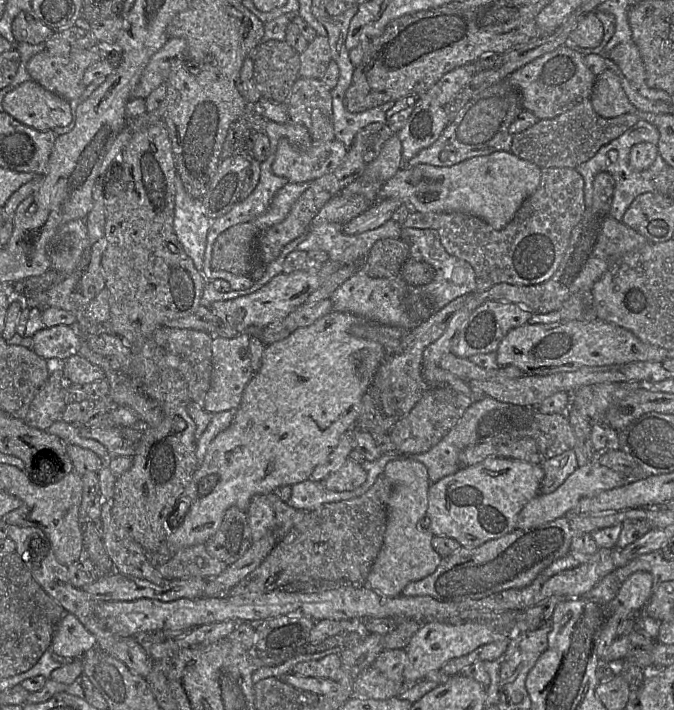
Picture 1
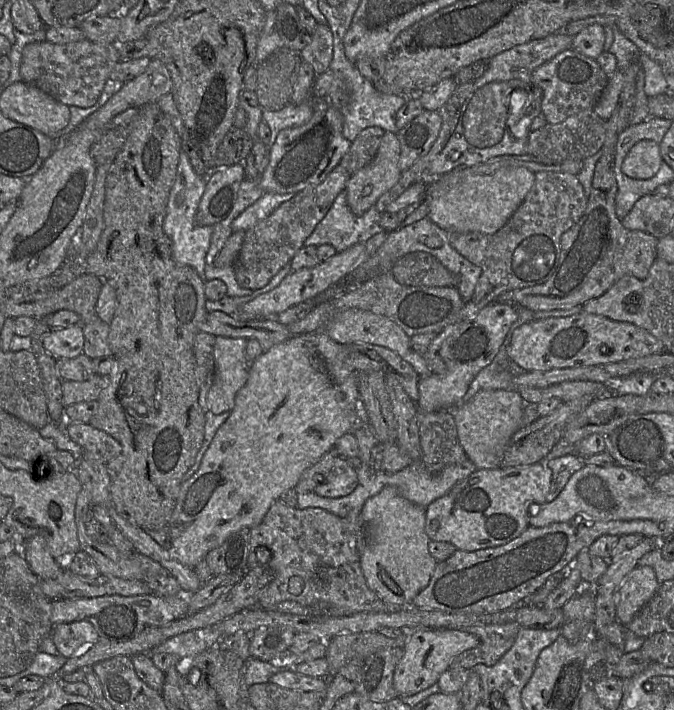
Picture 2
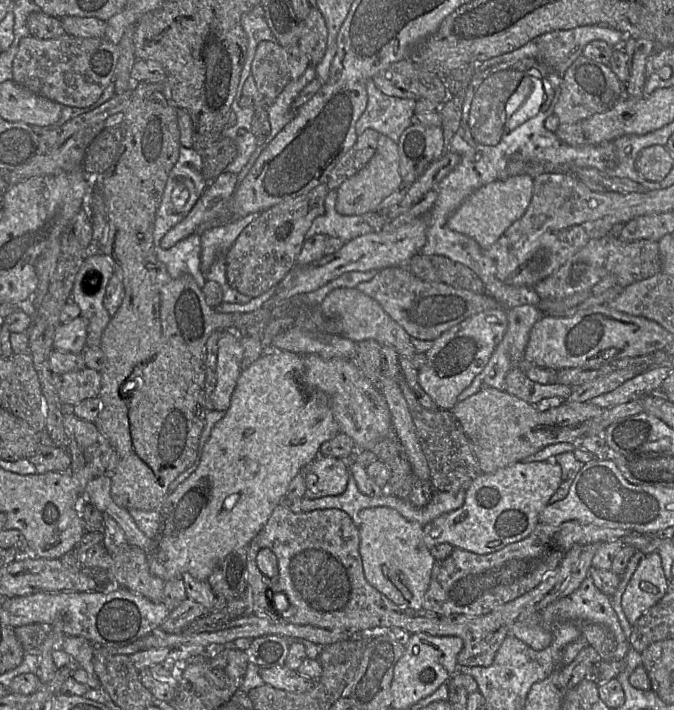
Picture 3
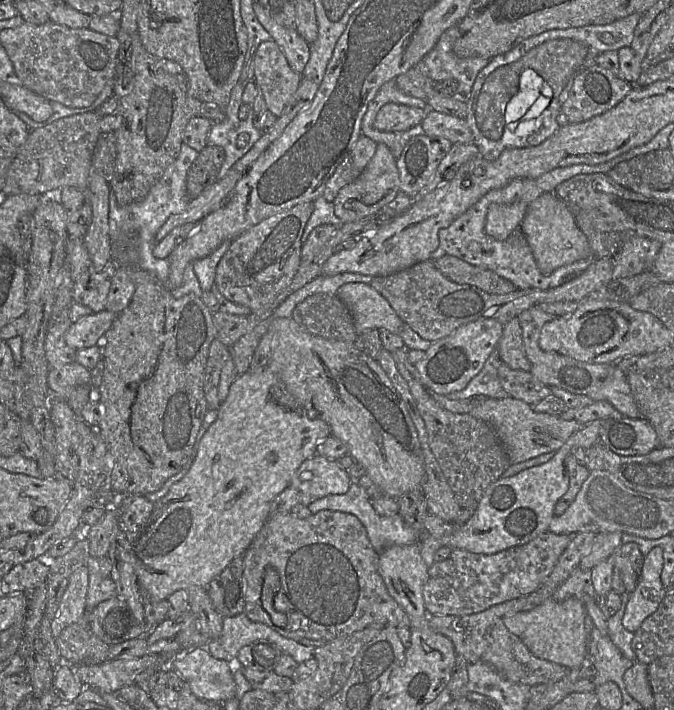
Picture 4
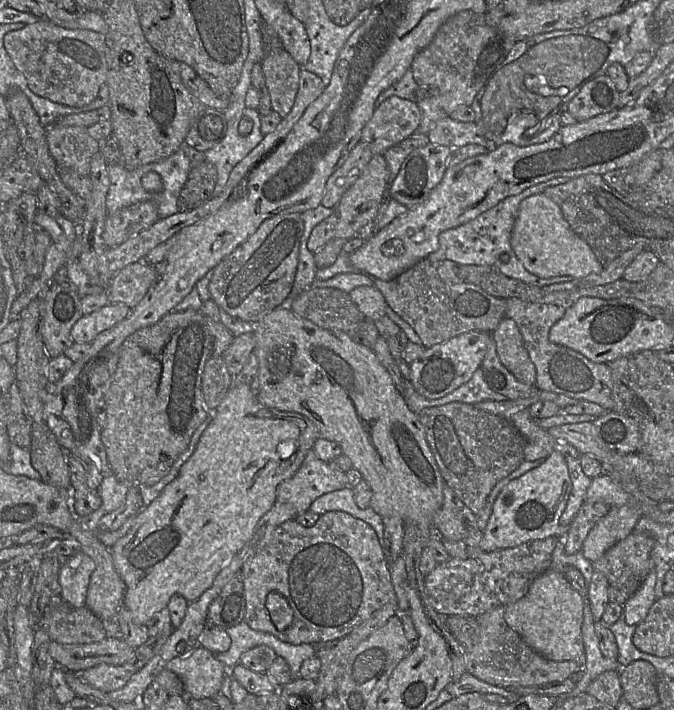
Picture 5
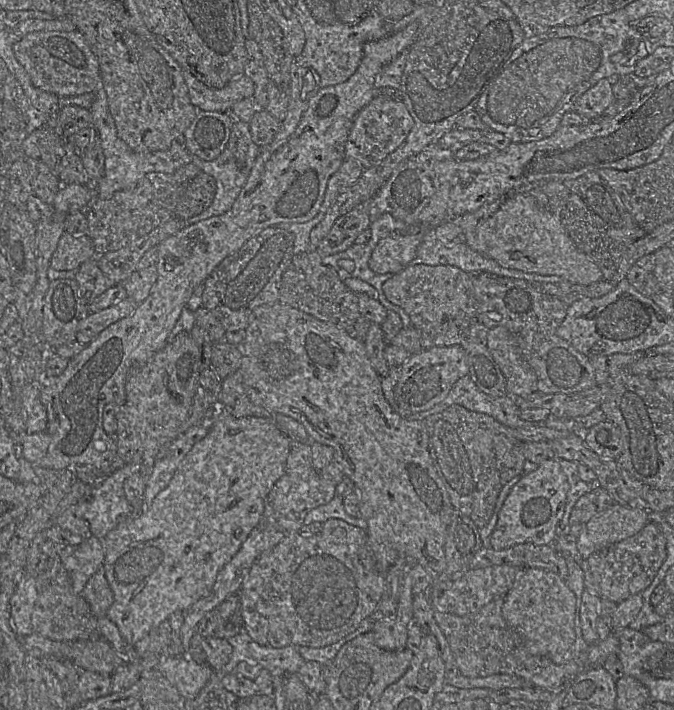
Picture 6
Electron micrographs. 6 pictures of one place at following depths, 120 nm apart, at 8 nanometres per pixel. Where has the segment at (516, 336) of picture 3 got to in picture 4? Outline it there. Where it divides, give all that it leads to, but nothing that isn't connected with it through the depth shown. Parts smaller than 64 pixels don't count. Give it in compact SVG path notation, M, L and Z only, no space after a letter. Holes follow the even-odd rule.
M496 347L484 363L480 372L470 380L463 390L445 396L450 400L465 400L477 396L486 396L494 399L508 397L498 377L498 367L501 362Z

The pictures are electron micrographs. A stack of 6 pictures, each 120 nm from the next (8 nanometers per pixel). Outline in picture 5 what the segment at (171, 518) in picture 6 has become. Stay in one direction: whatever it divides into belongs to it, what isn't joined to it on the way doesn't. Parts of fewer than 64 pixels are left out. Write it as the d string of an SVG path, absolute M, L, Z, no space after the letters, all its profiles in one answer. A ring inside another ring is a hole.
M233 385L215 410L215 417L201 435L194 453L182 465L176 478L164 487L156 499L135 515L128 533L110 548L116 571L125 585L123 606L130 612L132 621L136 624L146 625L155 613L167 607L173 595L181 595L191 603L209 589L224 566L251 540L258 521L276 502L277 487L298 471L306 454L313 449L318 438L317 427L307 417L294 412L267 408L258 401L256 392L250 385Z

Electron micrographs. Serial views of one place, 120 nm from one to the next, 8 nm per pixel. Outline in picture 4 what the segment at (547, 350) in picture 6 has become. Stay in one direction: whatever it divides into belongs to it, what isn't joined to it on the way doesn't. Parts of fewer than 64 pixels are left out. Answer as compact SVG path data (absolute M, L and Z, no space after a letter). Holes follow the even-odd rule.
M531 307L517 317L522 328L523 346L526 357L531 363L530 373L548 387L556 387L572 394L583 395L596 401L609 402L620 414L628 418L640 418L640 412L633 398L626 374L615 364L591 364L556 352L546 352L539 347L541 329L556 316L538 307Z

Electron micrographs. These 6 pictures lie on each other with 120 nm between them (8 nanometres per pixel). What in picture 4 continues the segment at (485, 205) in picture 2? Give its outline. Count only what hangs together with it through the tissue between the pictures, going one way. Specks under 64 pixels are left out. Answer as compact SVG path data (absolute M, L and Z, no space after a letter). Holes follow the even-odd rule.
M492 204L487 211L485 232L492 238L503 241L520 227L529 204Z

